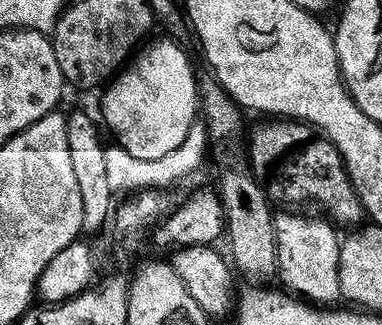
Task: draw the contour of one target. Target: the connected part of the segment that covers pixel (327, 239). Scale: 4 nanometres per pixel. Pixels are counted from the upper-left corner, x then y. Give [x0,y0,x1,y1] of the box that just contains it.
[273,210,341,305]

